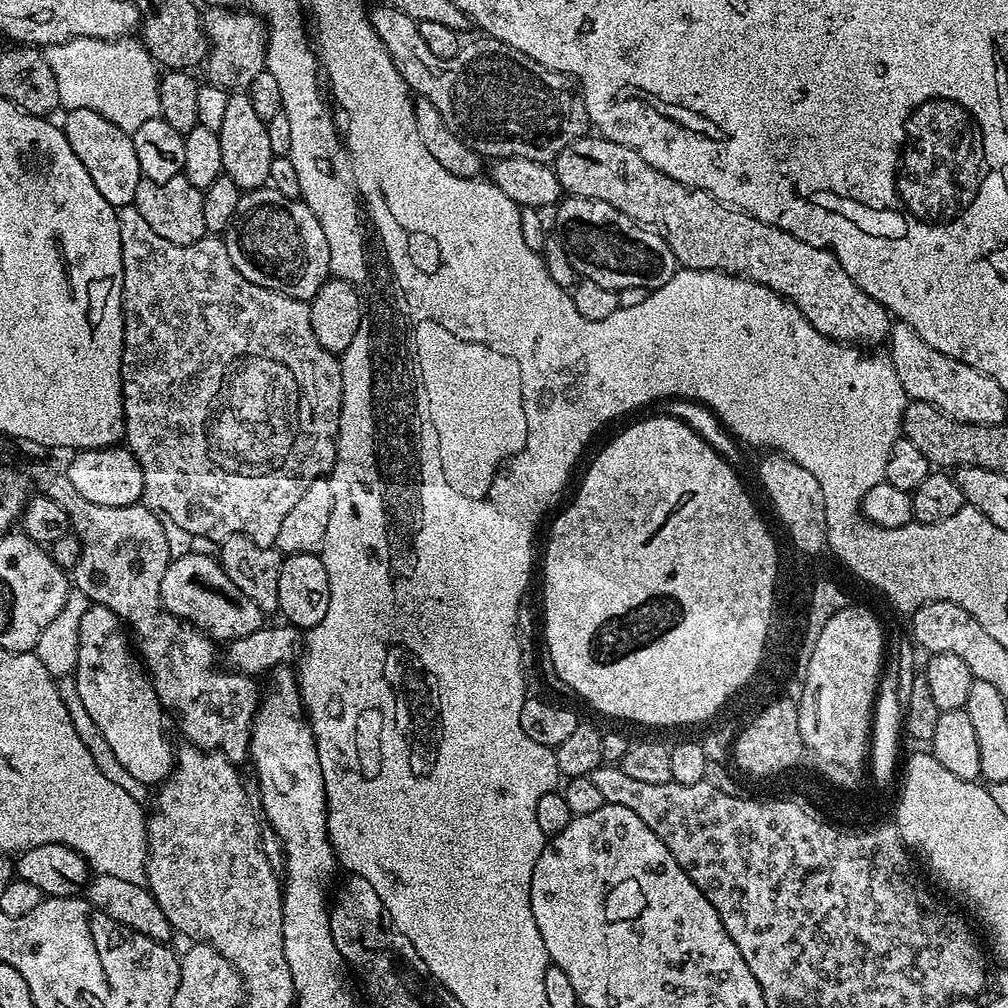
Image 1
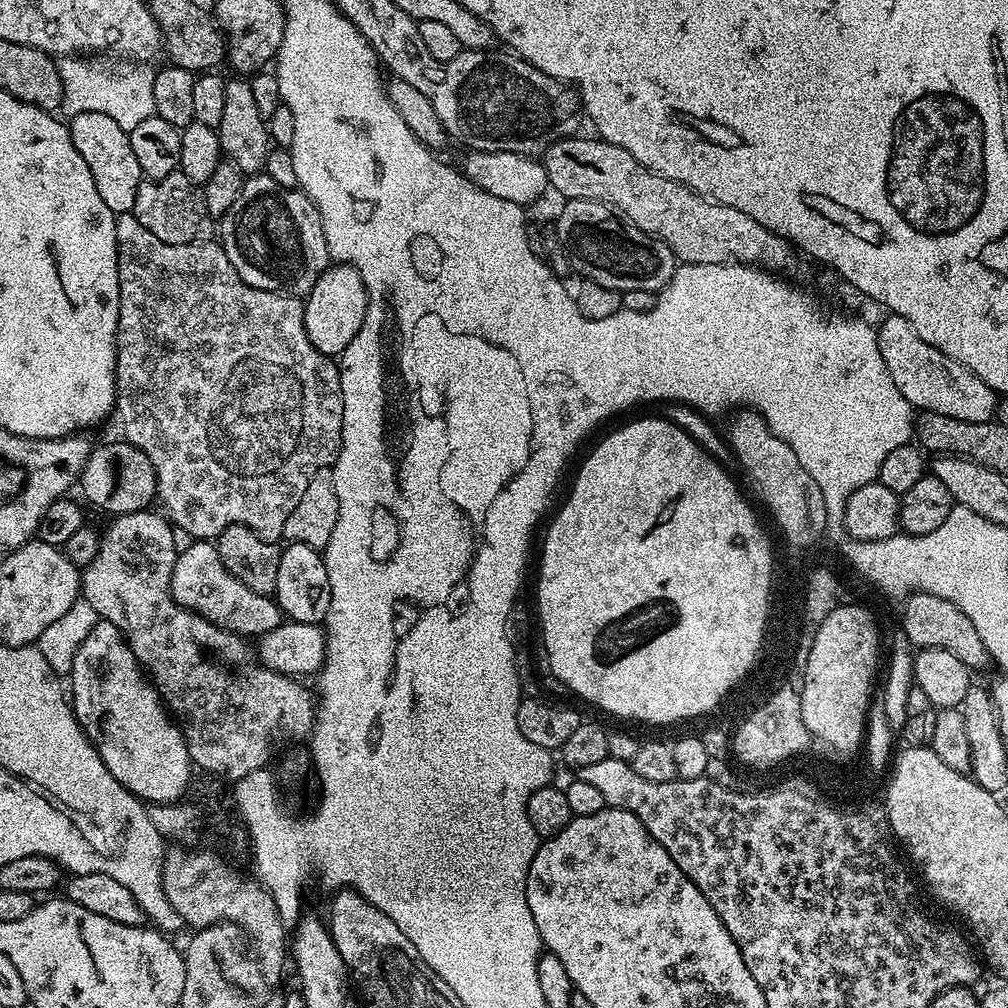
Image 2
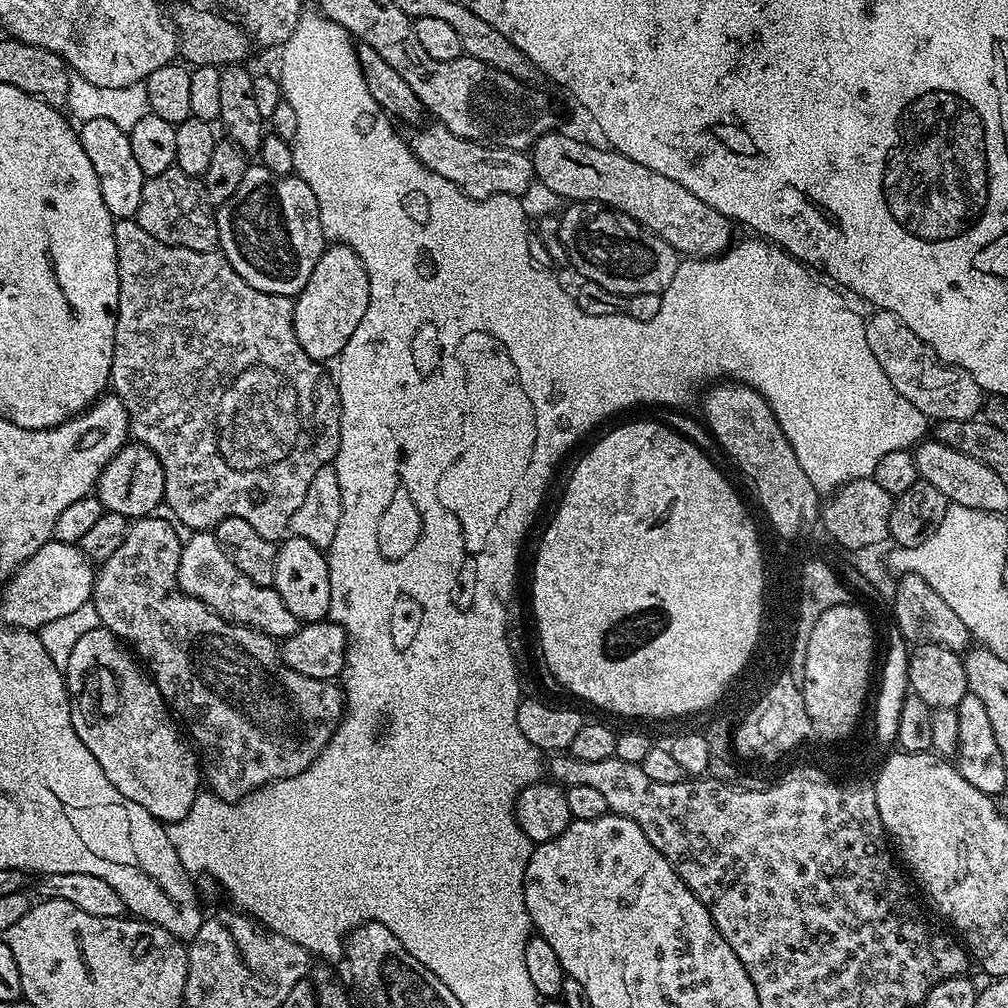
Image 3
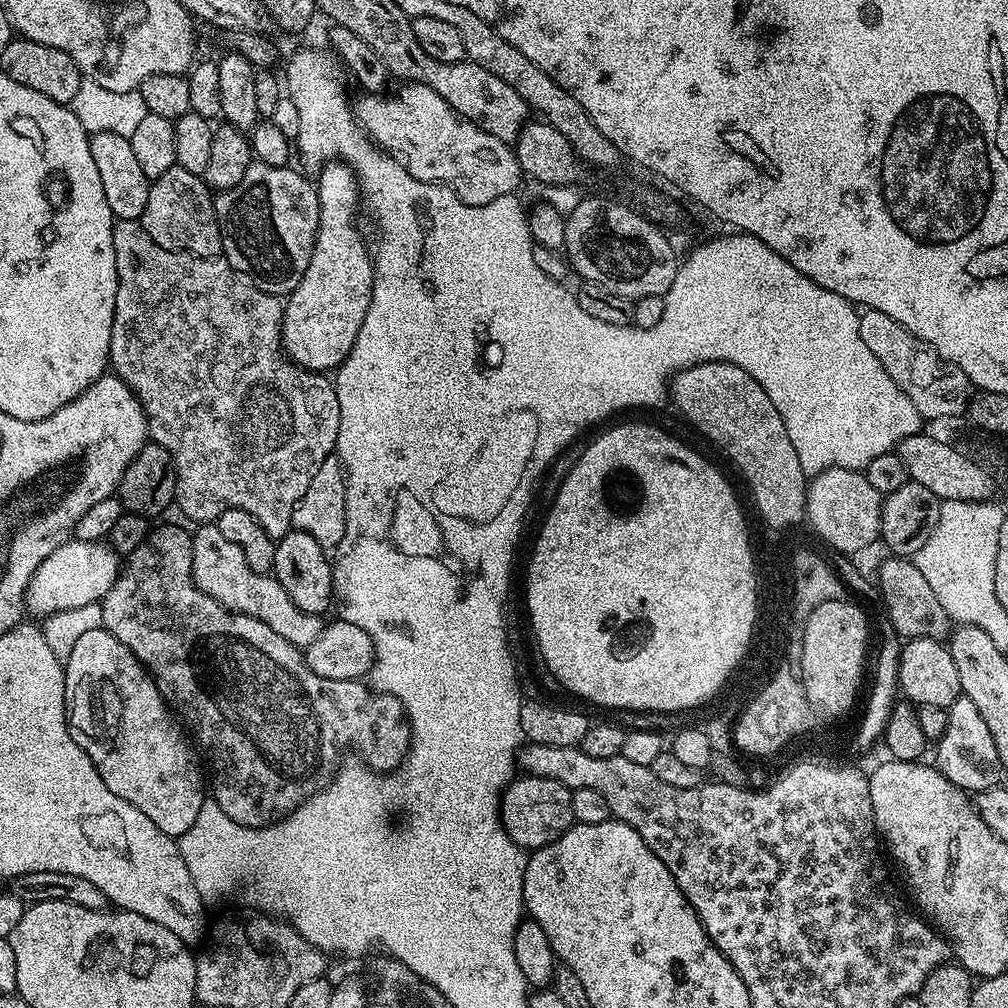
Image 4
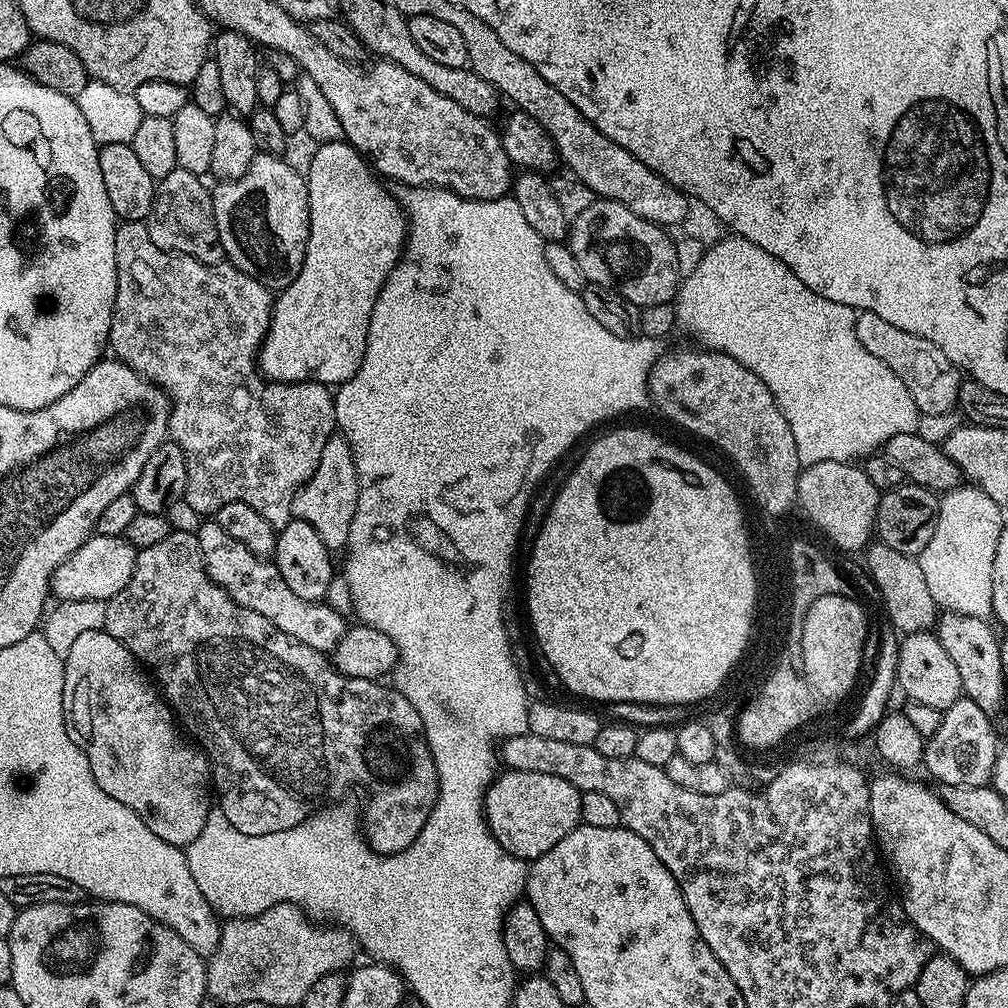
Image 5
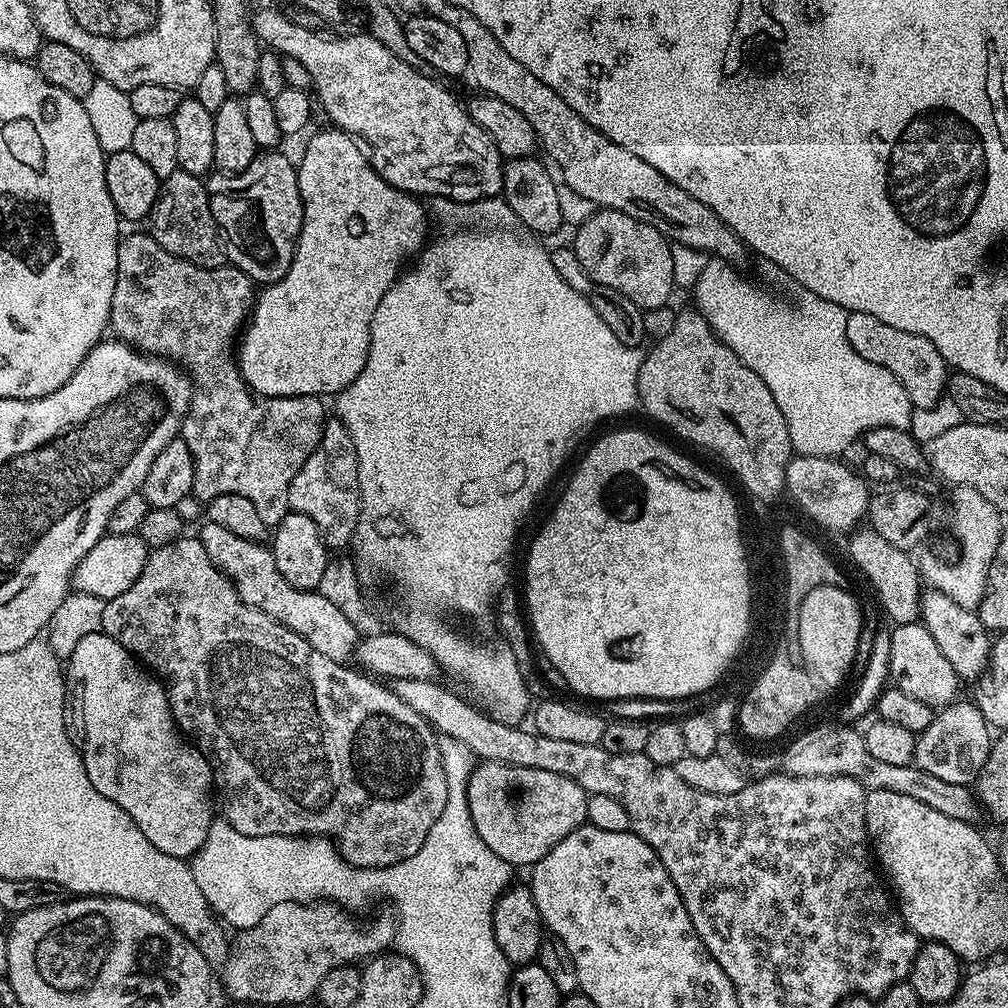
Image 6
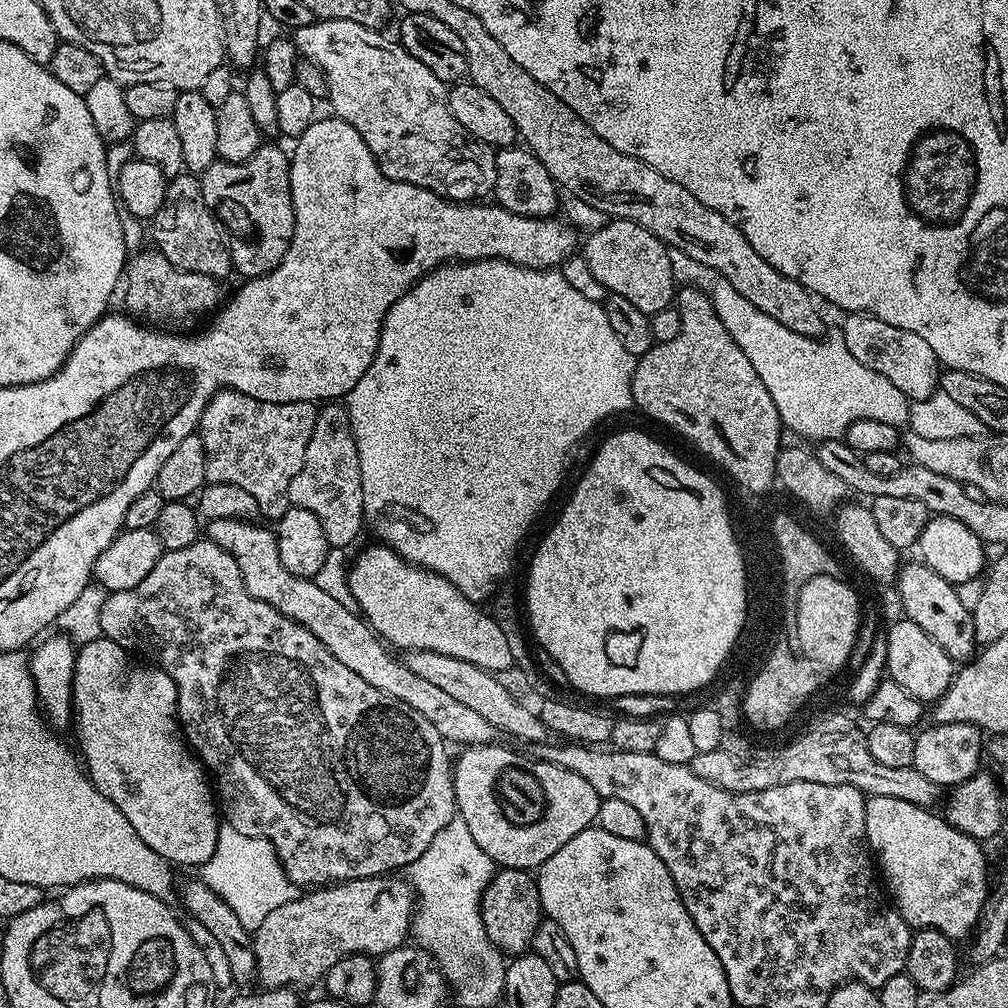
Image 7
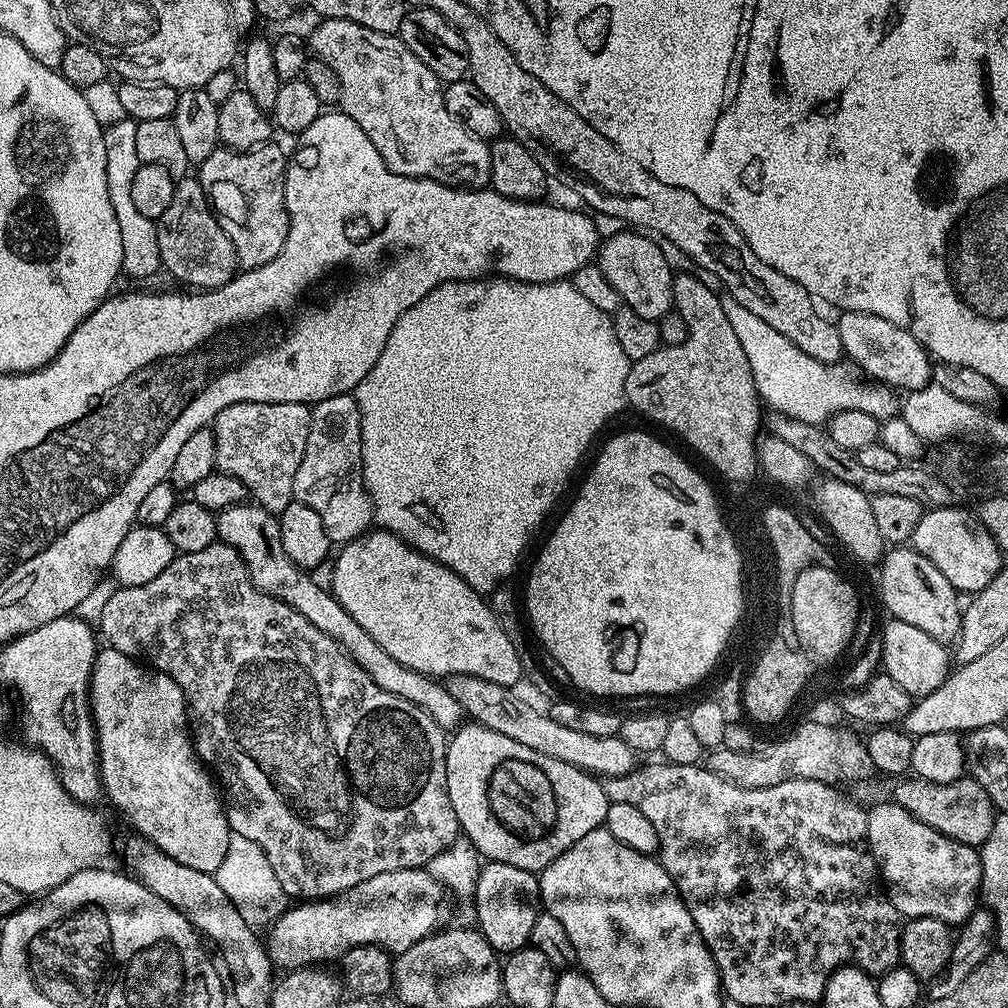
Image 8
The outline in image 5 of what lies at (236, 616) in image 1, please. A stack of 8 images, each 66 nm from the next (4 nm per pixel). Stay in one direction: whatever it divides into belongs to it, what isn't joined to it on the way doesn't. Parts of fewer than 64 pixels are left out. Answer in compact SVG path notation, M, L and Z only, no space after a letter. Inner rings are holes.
M208 518L203 521L201 528L195 529L198 538L198 546L202 550L202 558L206 566L206 574L238 606L246 606L246 610L254 610L254 614L262 614L262 618L274 622L282 634L286 634L292 640L302 642L310 646L315 652L330 654L336 648L336 643L343 638L346 631L346 623L328 605L328 602L319 600L303 600L298 598L286 586L282 574L278 574L275 563L271 559L255 556L218 526L215 519Z

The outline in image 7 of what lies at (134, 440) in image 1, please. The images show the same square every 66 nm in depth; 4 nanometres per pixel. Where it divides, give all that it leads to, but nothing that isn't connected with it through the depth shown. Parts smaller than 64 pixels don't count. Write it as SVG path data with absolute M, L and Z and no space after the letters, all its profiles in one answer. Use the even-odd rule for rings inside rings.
M140 250L137 251L135 254L129 255L124 266L124 271L122 273L122 296L124 292L124 304L126 307L129 308L125 309L127 309L127 311L131 313L133 317L144 318L140 316L149 316L149 318L152 320L192 320L195 318L195 316L202 315L203 312L208 312L207 314L215 313L217 309L219 309L221 305L225 303L226 292L224 296L224 288L222 285L220 285L223 283L221 283L221 281L217 279L217 277L207 276L206 274L194 274L193 272L181 272L180 269L173 266L173 264L170 263L170 261L168 261L168 259L165 258L165 256L163 256L160 251L158 250L151 250L152 252L144 252L144 251L145 250ZM221 390L212 397L212 401L204 407L200 419L198 434L202 438L202 446L206 450L206 481L210 484L230 482L230 486L242 486L258 502L261 517L269 516L272 522L279 520L289 508L288 491L290 482L298 470L302 470L302 462L306 458L306 446L314 434L317 405L313 402L262 402L258 398L250 398L241 392Z

